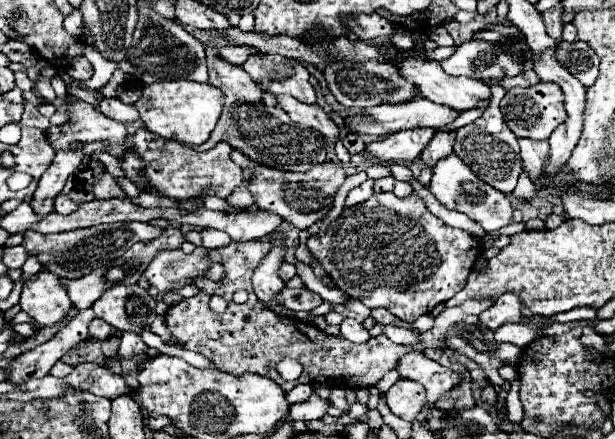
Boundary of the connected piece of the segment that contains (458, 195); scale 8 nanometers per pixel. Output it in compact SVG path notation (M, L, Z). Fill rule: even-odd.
M450 154L448 158L442 158L434 166L434 174L428 184L428 190L448 210L458 210L458 212L466 214L468 218L472 218L474 222L478 222L484 228L484 232L496 232L502 226L508 226L512 222L514 210L512 210L508 196L500 190L494 190L492 186L486 186L482 180L478 180L478 176L454 154Z

